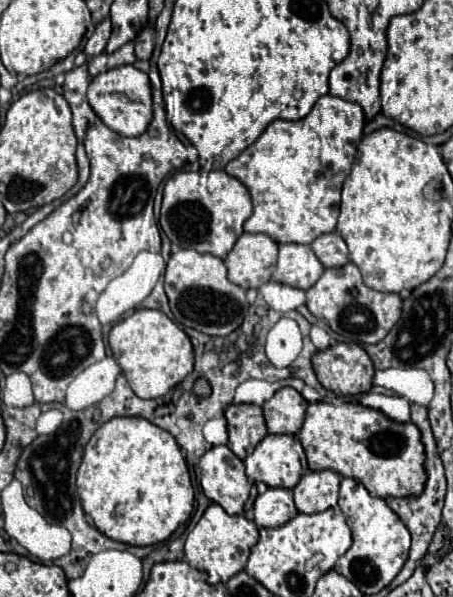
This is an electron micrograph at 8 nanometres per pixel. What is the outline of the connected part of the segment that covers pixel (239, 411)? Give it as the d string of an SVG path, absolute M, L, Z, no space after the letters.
M232 404L226 408L224 416L228 420L230 434L228 448L240 460L244 460L248 454L252 454L256 444L268 434L262 408L256 404Z

